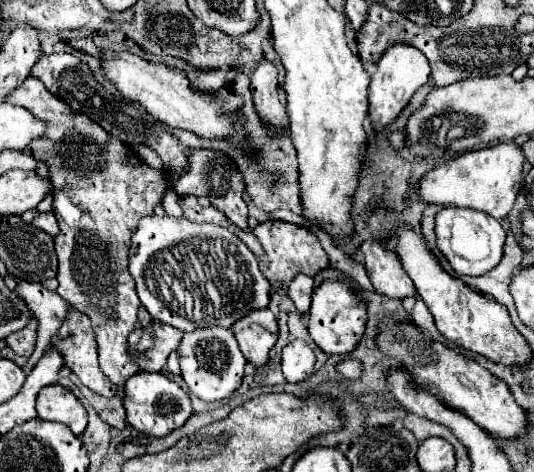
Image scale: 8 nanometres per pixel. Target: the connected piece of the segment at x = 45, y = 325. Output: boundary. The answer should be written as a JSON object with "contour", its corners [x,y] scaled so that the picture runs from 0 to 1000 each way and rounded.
{"contour":[[[30,595],[30,600],[34,600],[30,604],[34,629],[45,633],[60,667],[71,676],[67,735],[43,778],[45,788],[54,790],[86,744],[86,735],[94,735],[94,718],[120,684],[131,646],[101,617],[82,612],[75,600],[56,600],[56,595]]]}

